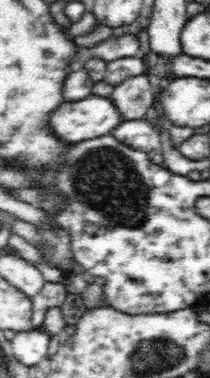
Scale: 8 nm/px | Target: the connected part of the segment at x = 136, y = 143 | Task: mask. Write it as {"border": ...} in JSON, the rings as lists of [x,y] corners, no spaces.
{"border":[[[144,119],[124,120],[111,134],[126,146],[143,152],[161,147],[160,134]]]}

